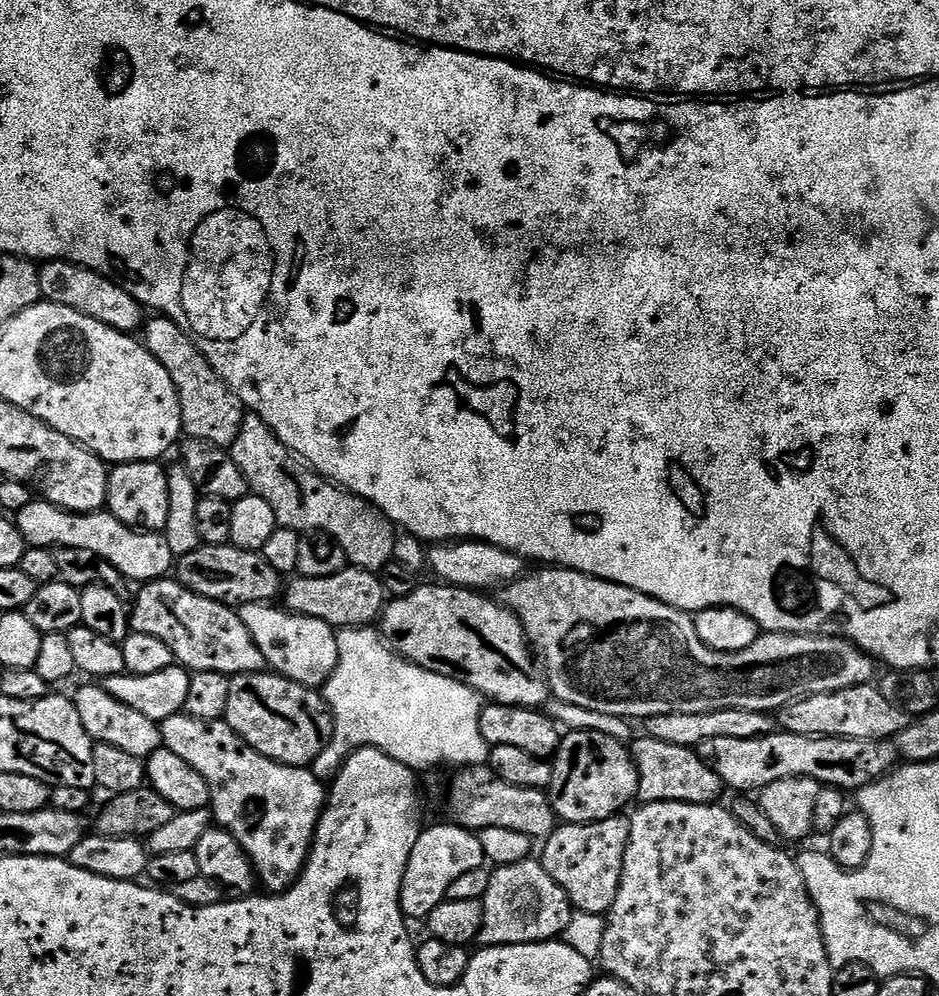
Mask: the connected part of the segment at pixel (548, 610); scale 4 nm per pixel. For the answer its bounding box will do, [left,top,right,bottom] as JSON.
[502,566,877,722]

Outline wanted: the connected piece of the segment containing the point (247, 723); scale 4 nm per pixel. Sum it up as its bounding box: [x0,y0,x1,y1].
[224,670,332,768]

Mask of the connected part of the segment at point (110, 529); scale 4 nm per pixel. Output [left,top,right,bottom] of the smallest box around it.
[14,498,174,582]

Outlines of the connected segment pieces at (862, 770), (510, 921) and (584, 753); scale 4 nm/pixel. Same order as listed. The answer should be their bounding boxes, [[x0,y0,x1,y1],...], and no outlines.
[[698,730,898,794],[478,858,574,948],[551,731,638,824]]

